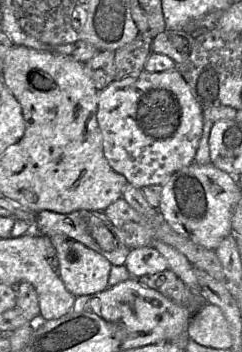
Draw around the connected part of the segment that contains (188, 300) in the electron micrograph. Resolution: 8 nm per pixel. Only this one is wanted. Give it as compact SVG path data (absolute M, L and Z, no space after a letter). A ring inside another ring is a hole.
M173 271L144 275L138 278L139 283L154 289L175 304L186 308L191 315L196 314L205 304L206 299L199 288L187 286Z

